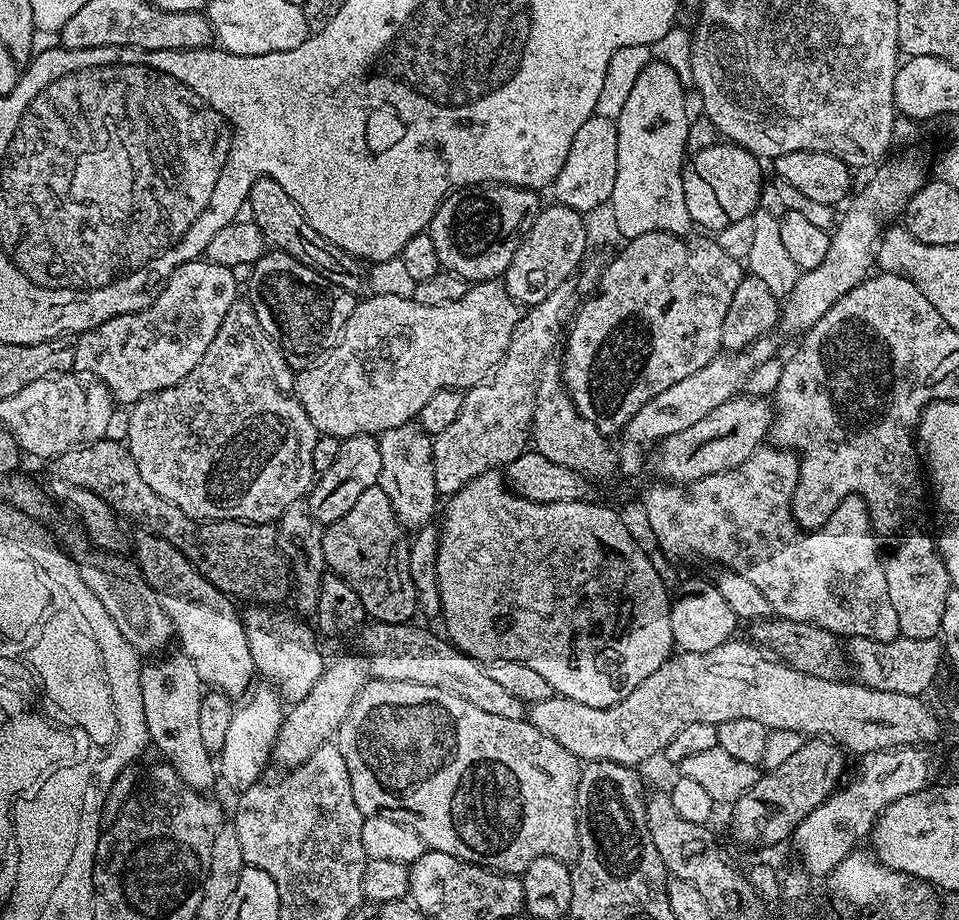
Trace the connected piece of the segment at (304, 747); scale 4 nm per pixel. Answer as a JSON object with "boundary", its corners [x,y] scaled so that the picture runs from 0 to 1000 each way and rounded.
{"boundary":[[[379,712],[359,713],[339,725],[336,737],[327,743],[327,750],[319,754],[319,759],[308,762],[297,773],[296,784],[290,793],[288,809],[284,813],[284,826],[292,834],[292,837],[303,837],[315,833],[327,815],[332,815],[337,809],[343,808],[353,796],[357,785],[361,785],[361,776],[365,776],[365,767],[369,767],[369,761],[380,745],[386,738],[384,720]]]}

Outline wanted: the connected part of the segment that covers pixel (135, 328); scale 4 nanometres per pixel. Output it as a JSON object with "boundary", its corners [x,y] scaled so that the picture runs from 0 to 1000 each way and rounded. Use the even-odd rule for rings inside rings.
{"boundary":[[[215,280],[186,289],[162,318],[155,335],[120,343],[78,366],[78,403],[93,404],[100,409],[113,421],[118,435],[125,441],[143,439],[150,430],[190,415],[190,411],[194,411],[194,407],[198,407],[198,402],[211,393],[211,385],[219,380],[219,372],[223,372],[223,363],[227,363],[227,354],[231,354],[231,346],[236,346],[236,337],[240,337],[242,329],[248,325],[246,300],[243,292],[227,289]]]}

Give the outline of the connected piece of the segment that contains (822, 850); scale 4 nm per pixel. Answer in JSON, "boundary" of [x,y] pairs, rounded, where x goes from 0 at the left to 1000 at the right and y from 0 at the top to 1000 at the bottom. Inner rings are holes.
{"boundary":[[[967,812],[926,813],[922,817],[906,817],[897,830],[897,840],[893,848],[884,853],[873,855],[868,864],[857,872],[826,905],[825,916],[830,916],[830,926],[834,929],[837,947],[844,953],[862,953],[888,926],[894,925],[896,913],[906,912],[913,890],[936,867],[945,867],[945,863],[953,863],[957,859],[969,855],[968,842],[972,839],[972,822]]]}

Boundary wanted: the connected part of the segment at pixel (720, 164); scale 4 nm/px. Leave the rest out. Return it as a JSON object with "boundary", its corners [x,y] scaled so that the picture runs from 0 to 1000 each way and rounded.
{"boundary":[[[748,154],[736,163],[721,166],[713,179],[713,214],[715,228],[727,249],[750,254],[761,241],[774,241],[794,225],[792,208],[797,204],[794,175],[774,159],[762,154]]]}

